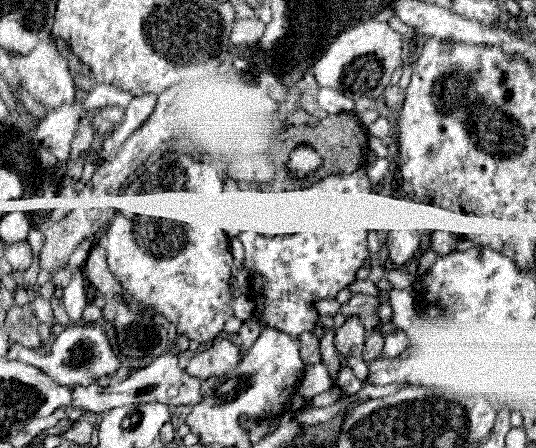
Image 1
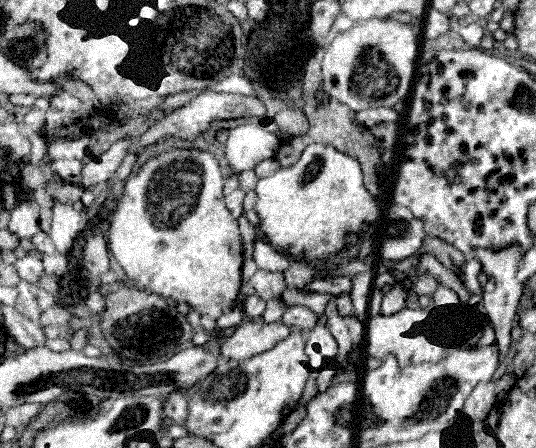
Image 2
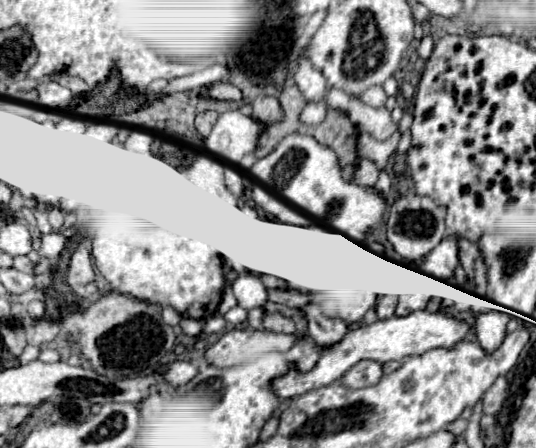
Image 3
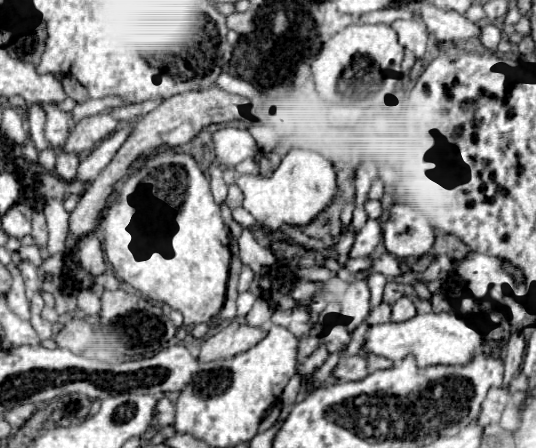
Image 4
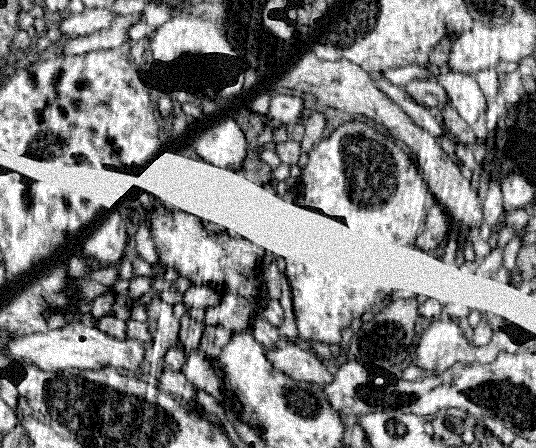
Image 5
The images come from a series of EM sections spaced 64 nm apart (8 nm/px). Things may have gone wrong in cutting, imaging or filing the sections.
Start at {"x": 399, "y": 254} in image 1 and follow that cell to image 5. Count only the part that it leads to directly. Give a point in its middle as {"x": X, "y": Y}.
{"x": 103, "y": 238}

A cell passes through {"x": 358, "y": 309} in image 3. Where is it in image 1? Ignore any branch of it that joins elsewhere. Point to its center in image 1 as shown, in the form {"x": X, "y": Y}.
{"x": 350, "y": 339}

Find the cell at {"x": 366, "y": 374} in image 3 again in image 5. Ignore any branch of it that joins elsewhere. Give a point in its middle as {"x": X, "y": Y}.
{"x": 173, "y": 383}

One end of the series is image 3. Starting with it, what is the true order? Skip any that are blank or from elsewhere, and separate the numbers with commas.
3, 2, 4, 5, 1

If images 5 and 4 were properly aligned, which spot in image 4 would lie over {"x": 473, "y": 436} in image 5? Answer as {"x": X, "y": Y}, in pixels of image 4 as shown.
{"x": 51, "y": 420}

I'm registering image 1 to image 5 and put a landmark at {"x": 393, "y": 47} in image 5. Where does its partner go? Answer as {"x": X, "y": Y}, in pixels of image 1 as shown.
{"x": 127, "y": 66}

